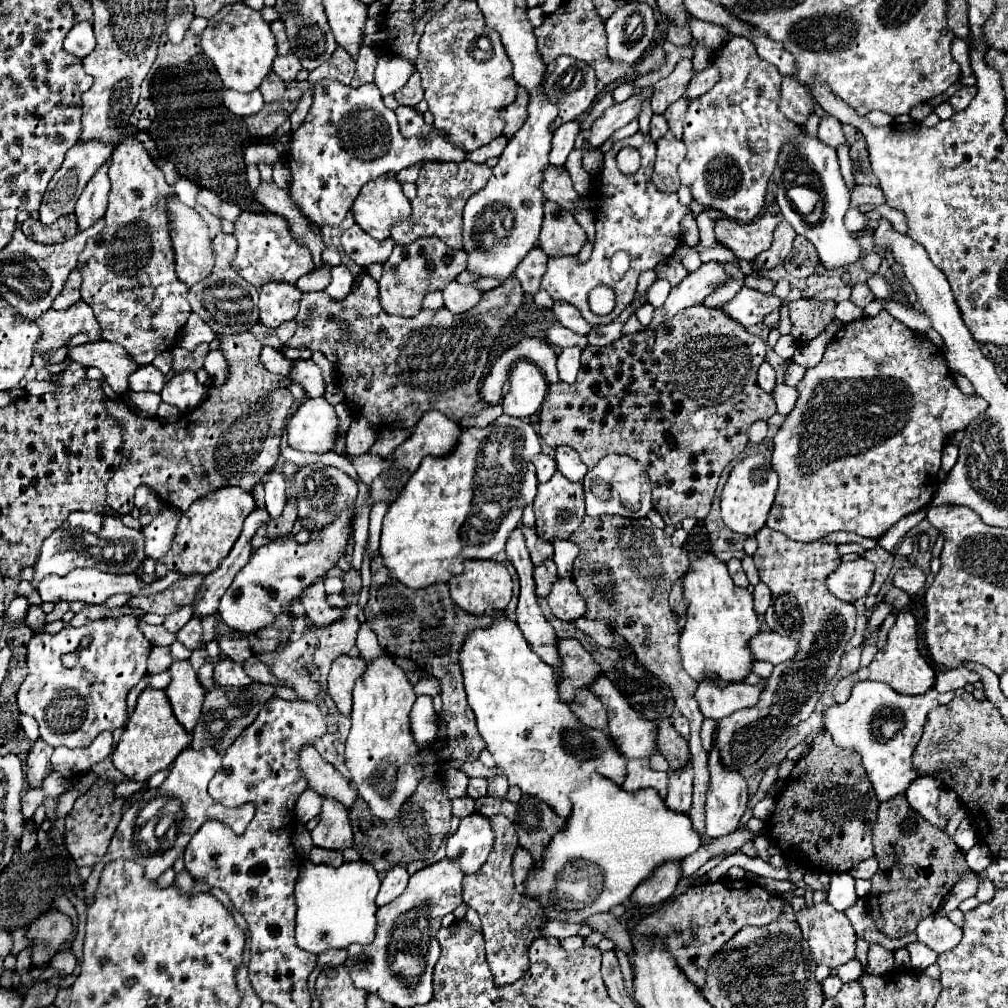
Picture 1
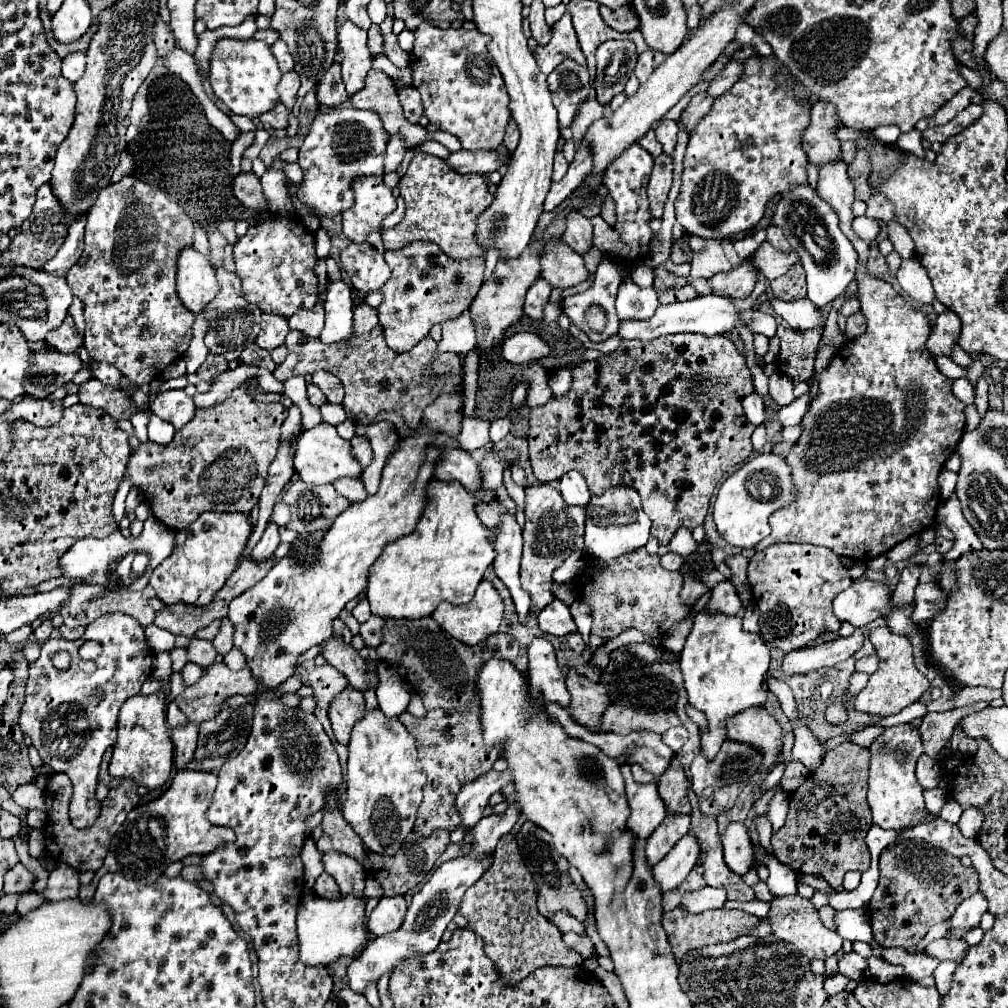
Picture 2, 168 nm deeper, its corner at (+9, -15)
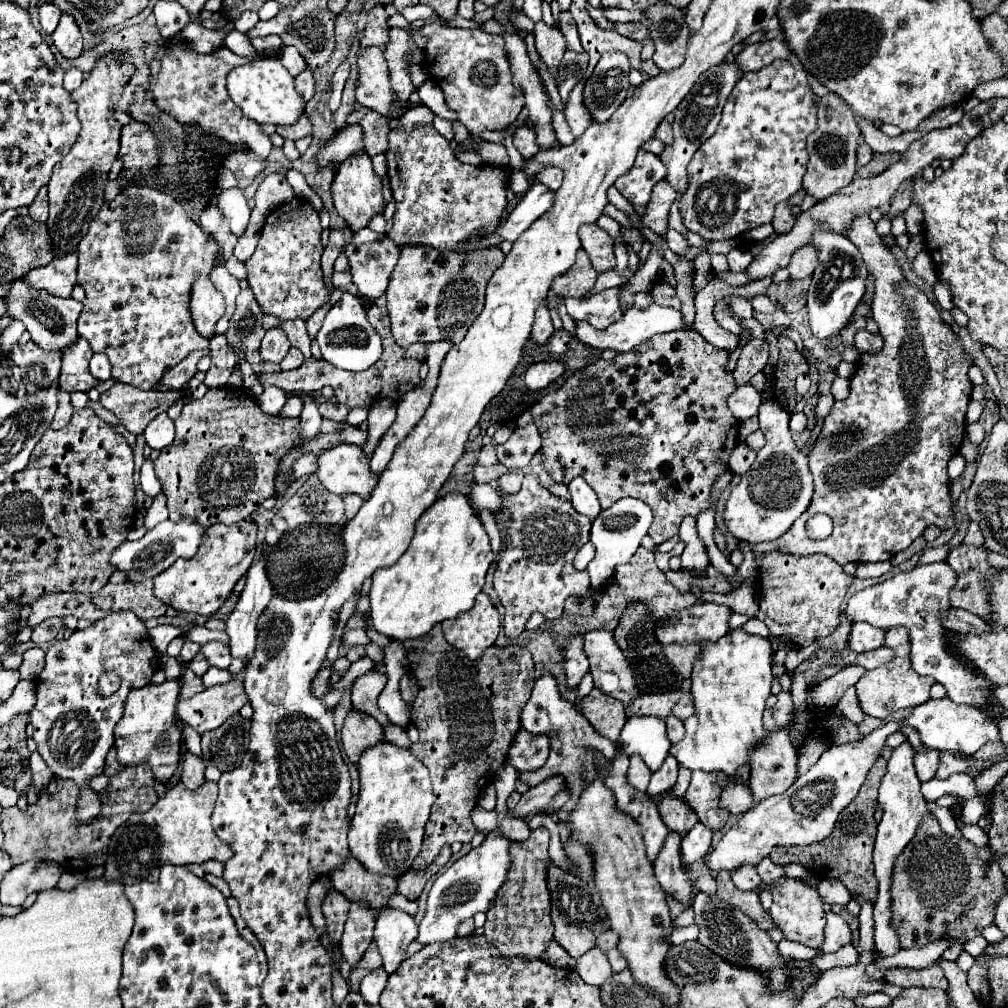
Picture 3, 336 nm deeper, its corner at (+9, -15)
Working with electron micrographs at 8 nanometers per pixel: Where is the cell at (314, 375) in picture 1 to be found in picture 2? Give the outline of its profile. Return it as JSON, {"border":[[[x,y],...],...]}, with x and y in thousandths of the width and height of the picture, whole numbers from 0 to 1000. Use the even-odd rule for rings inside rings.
{"border":[[[306,379],[306,397],[310,403],[319,403],[323,399],[323,393],[312,379]]]}

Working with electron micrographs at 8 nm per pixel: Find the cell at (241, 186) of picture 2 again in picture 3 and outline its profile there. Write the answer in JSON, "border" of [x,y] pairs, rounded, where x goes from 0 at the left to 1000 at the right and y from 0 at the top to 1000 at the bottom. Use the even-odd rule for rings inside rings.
{"border":[[[234,149],[224,155],[222,165],[232,171],[232,175],[236,179],[236,187],[242,188],[264,167],[264,159],[248,149],[242,149],[242,151]]]}

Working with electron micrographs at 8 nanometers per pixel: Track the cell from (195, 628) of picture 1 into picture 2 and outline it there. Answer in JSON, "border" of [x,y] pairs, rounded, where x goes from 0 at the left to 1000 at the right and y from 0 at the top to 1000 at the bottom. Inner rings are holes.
{"border":[[[194,631],[188,633],[188,639],[187,639],[185,647],[187,647],[187,655],[196,659],[196,661],[200,661],[200,663],[212,659],[212,655],[214,655],[214,645],[212,645],[210,637],[198,635]]]}

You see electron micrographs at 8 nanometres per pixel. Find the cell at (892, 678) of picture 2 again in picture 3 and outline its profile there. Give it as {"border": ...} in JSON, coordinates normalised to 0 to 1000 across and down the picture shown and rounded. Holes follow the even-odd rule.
{"border":[[[883,623],[879,629],[879,641],[887,643],[887,647],[889,647],[887,655],[883,659],[877,659],[875,663],[857,667],[855,673],[849,677],[849,688],[851,688],[853,700],[861,710],[867,710],[867,712],[881,712],[885,706],[889,706],[893,702],[907,702],[907,700],[915,698],[915,694],[923,692],[923,681],[929,677],[927,673],[913,671],[905,665],[903,633],[901,633],[899,623]]]}

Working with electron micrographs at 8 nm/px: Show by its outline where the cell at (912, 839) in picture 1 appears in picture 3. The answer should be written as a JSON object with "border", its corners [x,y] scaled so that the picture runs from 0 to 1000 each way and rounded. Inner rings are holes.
{"border":[[[925,808],[923,812],[915,813],[915,821],[909,823],[909,829],[903,833],[895,849],[891,851],[891,857],[887,861],[887,921],[891,921],[893,937],[895,940],[915,940],[923,935],[942,931],[950,935],[960,935],[974,927],[974,923],[982,917],[986,917],[988,907],[988,895],[992,889],[998,887],[998,869],[994,867],[992,855],[986,849],[984,841],[968,839],[956,831],[940,829],[933,817],[931,812]]]}

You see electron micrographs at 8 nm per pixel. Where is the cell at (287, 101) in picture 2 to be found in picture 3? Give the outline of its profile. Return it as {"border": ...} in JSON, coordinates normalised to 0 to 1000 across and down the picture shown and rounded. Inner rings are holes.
{"border":[[[302,69],[300,73],[294,75],[294,87],[296,87],[296,91],[300,93],[300,97],[304,101],[312,95],[312,91],[313,91],[313,79],[312,79],[310,69]]]}

